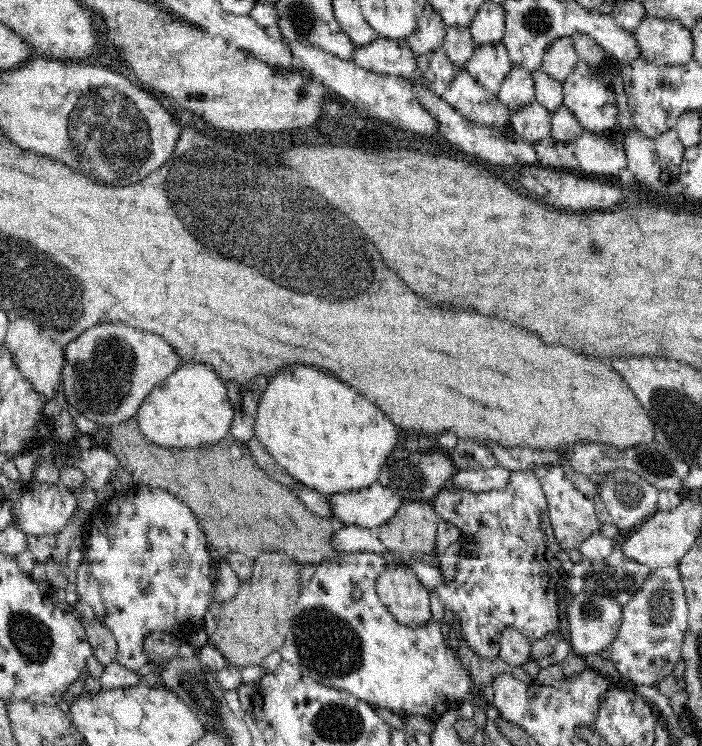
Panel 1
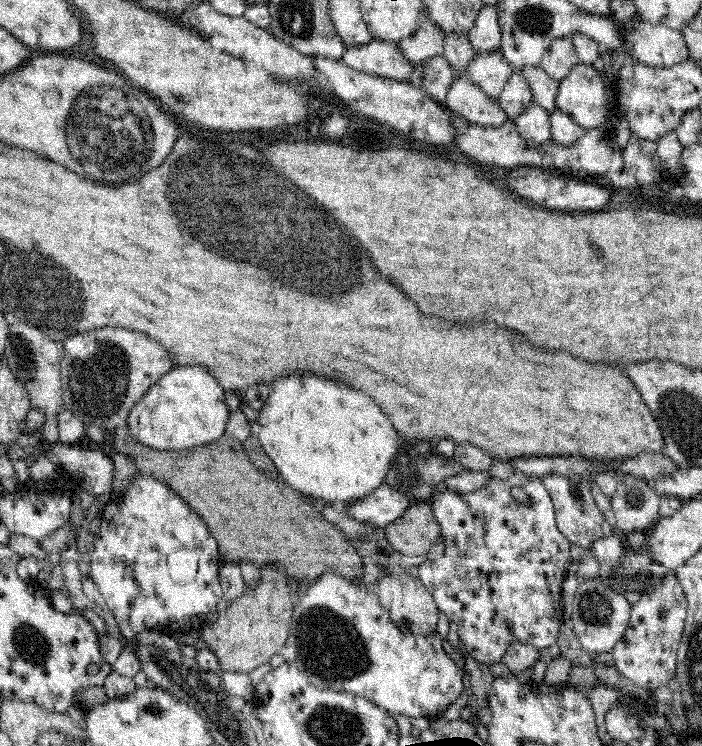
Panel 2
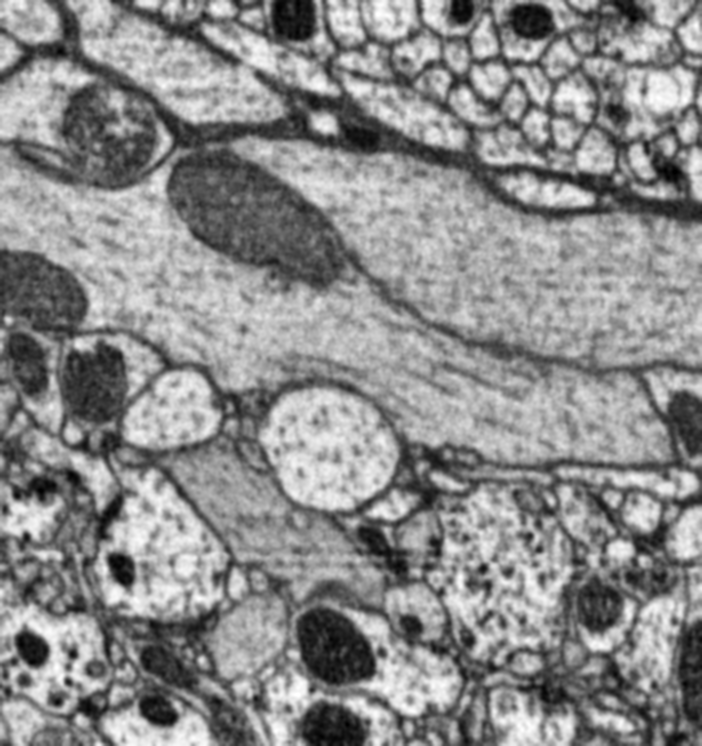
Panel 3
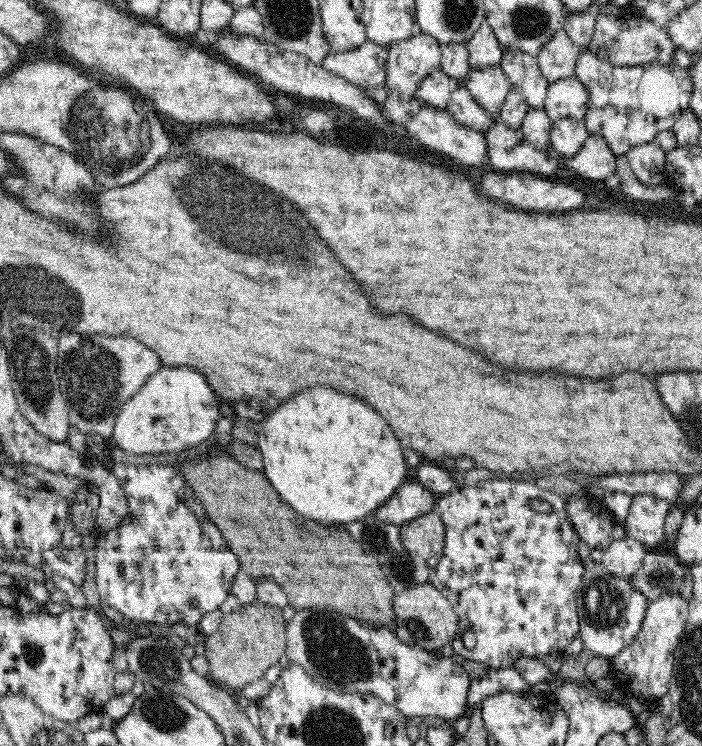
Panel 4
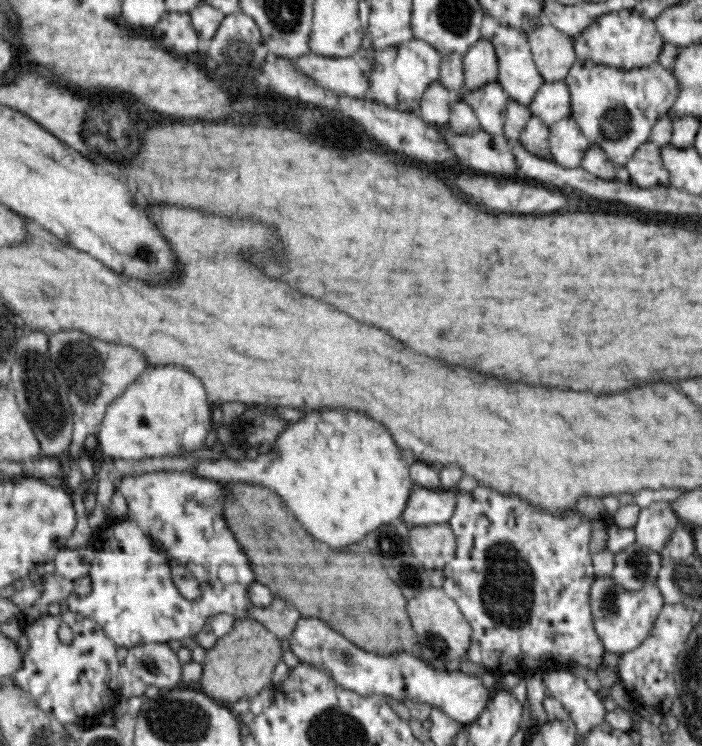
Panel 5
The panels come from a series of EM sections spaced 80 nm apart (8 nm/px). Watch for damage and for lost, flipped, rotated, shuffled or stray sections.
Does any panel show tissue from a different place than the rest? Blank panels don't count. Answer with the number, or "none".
none

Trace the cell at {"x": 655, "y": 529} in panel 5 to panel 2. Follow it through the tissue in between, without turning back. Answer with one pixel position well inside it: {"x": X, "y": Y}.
{"x": 636, "y": 505}

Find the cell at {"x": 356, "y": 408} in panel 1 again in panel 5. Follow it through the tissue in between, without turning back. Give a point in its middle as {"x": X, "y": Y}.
{"x": 341, "y": 474}

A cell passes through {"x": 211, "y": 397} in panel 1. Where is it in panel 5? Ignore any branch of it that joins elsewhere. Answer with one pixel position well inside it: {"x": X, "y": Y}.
{"x": 164, "y": 412}

